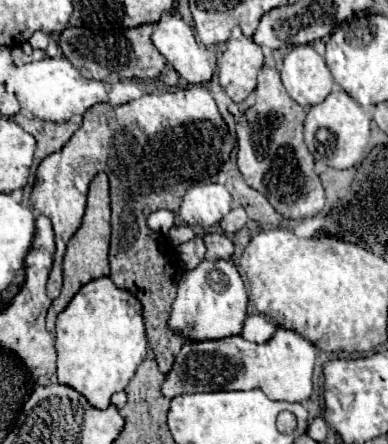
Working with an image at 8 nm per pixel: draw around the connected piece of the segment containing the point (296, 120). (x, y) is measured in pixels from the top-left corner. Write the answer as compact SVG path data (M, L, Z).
M262 68L258 72L256 104L244 112L236 124L238 136L238 168L254 190L264 194L268 202L286 218L316 216L324 208L324 190L314 172L314 160L302 138L302 122L306 110L296 104L282 86L278 70Z

